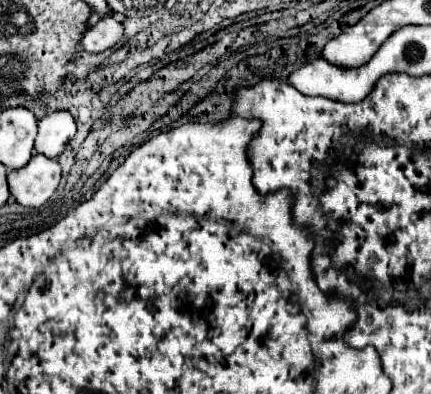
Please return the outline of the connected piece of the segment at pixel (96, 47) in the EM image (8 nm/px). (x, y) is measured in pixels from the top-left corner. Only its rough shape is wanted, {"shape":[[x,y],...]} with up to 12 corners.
{"shape":[[109,16],[85,32],[81,46],[91,54],[113,48],[123,24]]}

